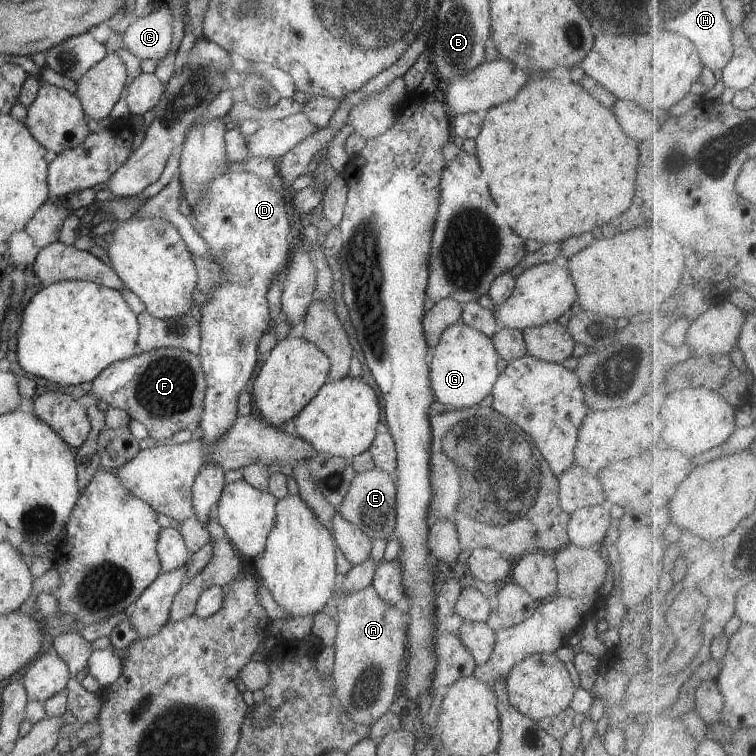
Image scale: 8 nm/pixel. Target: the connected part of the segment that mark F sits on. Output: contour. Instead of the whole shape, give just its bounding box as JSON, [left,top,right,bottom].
[91,347,206,444]

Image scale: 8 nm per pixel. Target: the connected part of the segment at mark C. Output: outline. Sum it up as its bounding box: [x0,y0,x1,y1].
[123,6,172,60]

